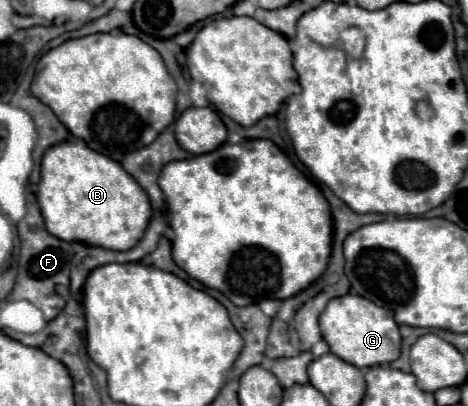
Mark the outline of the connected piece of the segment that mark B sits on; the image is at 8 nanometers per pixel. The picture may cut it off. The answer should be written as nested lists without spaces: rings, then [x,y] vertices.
[[[62,141],[44,153],[36,199],[50,235],[114,251],[132,249],[152,215],[148,195],[132,175],[114,159],[86,147],[84,141]]]

